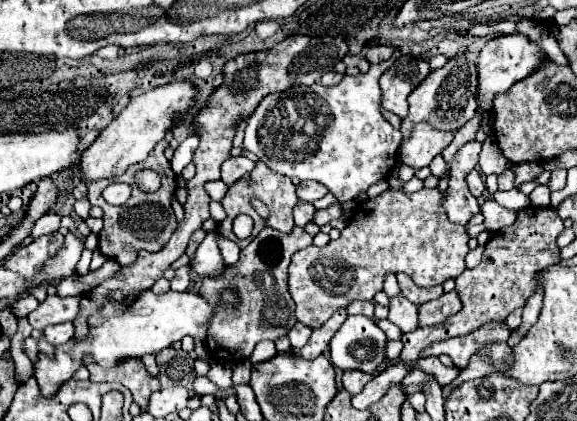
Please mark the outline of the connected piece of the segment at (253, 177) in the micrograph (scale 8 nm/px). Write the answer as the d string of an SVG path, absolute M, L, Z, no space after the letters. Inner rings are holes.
M258 161L252 173L244 175L242 179L238 179L238 181L228 189L228 193L226 193L224 201L222 201L222 207L226 209L228 217L218 225L218 231L220 231L224 237L232 239L238 247L246 247L248 243L252 243L252 239L254 239L264 227L274 227L274 229L278 229L278 231L290 231L292 225L294 225L292 207L294 207L296 203L298 203L298 197L296 197L296 187L294 187L294 183L292 183L288 177L284 177L284 175L280 175L280 173L272 171L272 169L268 169L268 165L264 165L262 161ZM252 199L260 199L260 201L268 207L268 211L270 211L270 217L268 217L268 219L262 219L262 217L254 211ZM240 213L246 213L246 215L250 215L250 217L254 219L254 231L252 231L252 235L250 235L248 239L238 239L238 237L232 233L232 219L234 219L236 215L240 215Z

